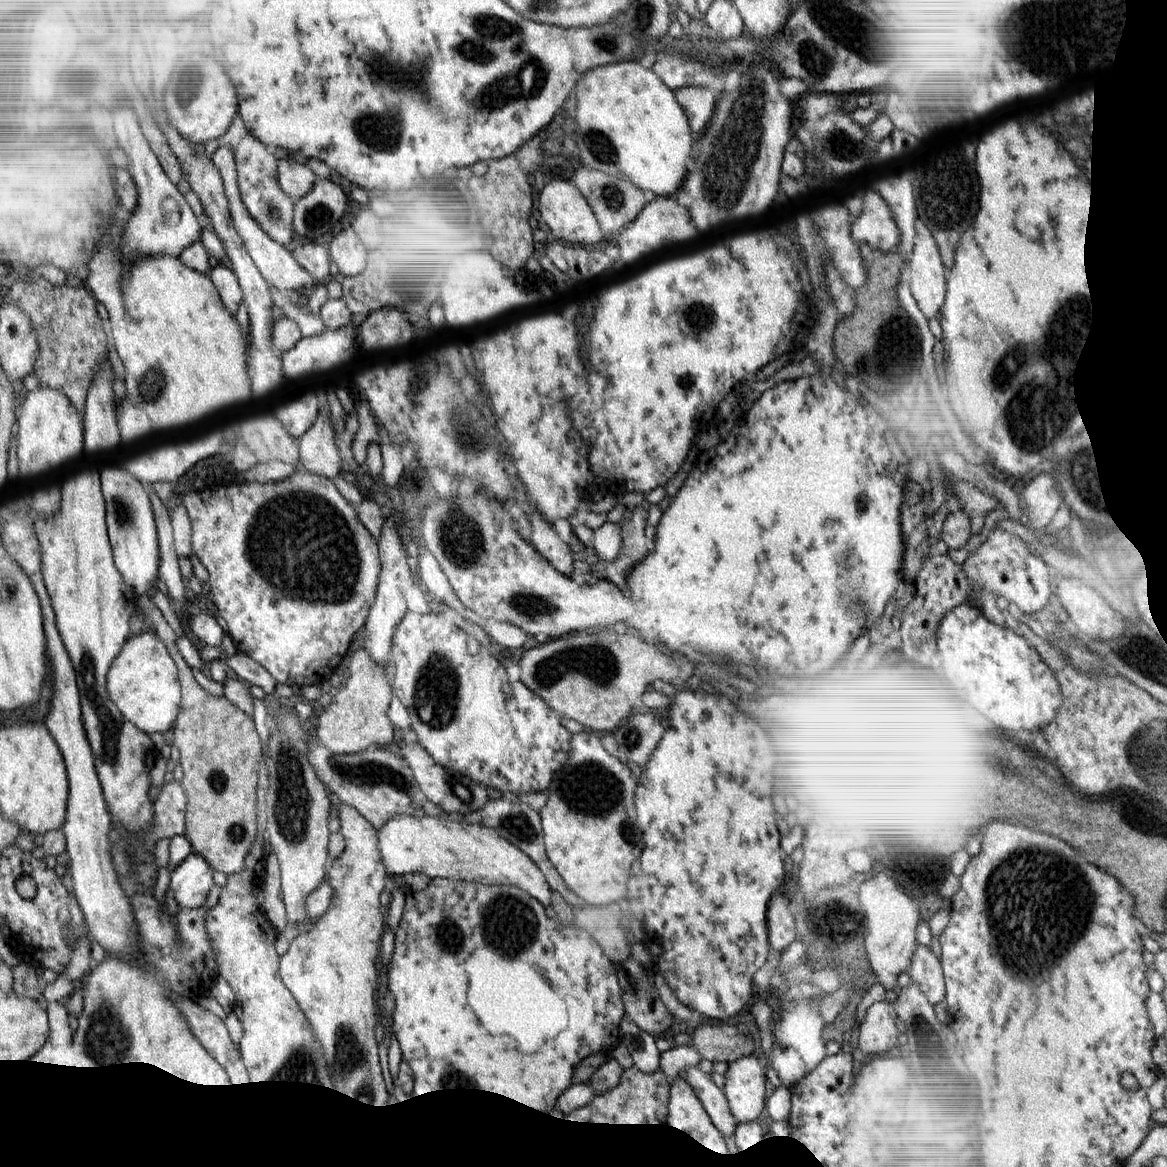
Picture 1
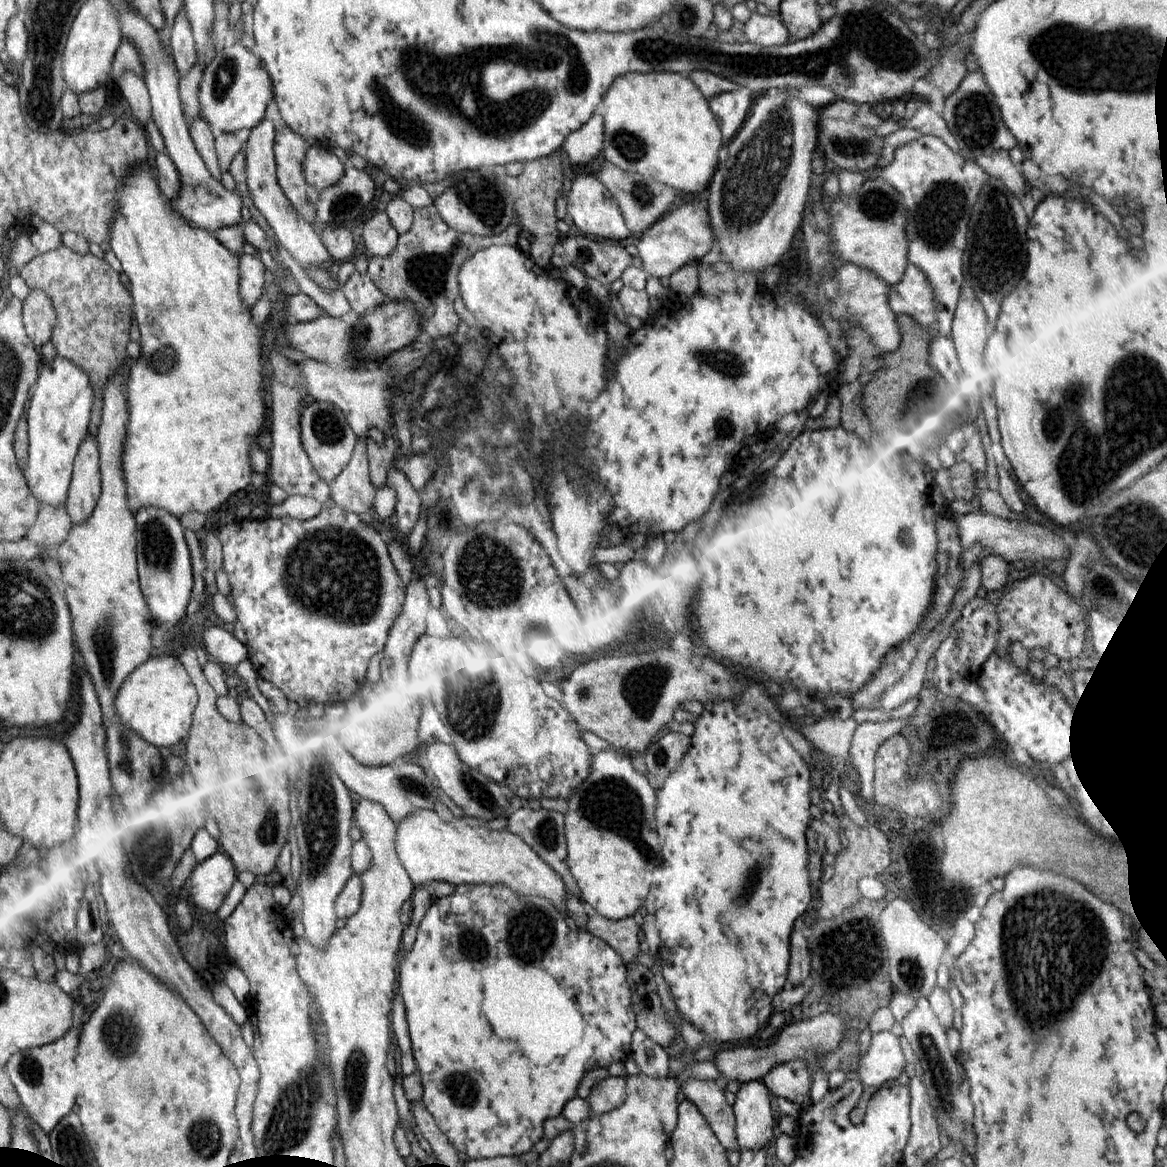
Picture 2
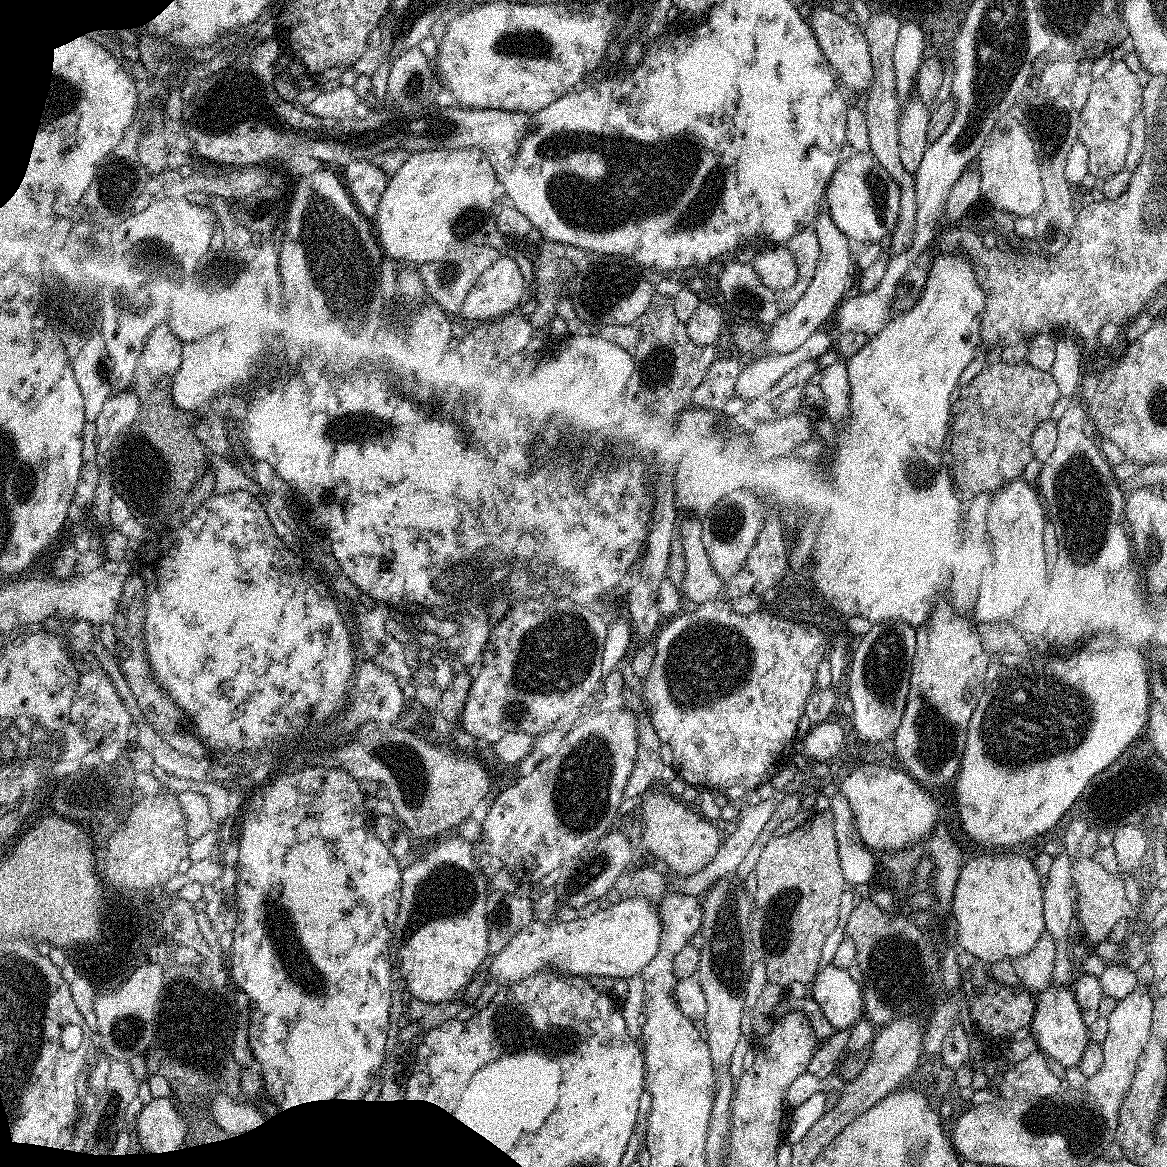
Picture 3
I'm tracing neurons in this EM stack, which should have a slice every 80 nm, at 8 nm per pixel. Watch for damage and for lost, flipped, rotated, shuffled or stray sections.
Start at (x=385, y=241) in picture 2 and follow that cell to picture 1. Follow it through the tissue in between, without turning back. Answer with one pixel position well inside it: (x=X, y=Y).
(x=349, y=257)

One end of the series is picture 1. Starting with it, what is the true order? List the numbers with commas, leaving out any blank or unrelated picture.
1, 2, 3

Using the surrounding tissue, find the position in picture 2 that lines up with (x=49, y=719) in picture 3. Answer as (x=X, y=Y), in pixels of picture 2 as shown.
(x=1012, y=657)

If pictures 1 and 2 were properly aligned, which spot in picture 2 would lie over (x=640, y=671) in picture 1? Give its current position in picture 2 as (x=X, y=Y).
(x=675, y=695)

